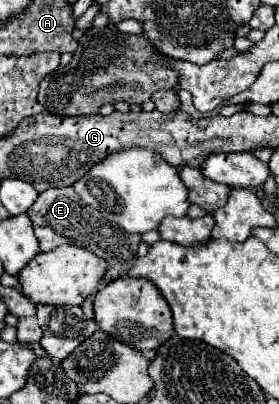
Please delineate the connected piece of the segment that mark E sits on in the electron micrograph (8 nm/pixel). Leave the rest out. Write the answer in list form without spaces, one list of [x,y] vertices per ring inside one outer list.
[[[72,186],[70,188],[50,188],[46,192],[40,192],[36,202],[32,204],[32,208],[26,214],[30,216],[30,220],[34,224],[34,234],[40,242],[42,252],[48,252],[60,244],[76,244],[76,246],[82,246],[82,248],[94,252],[96,256],[104,258],[110,264],[108,272],[102,278],[106,284],[112,278],[126,276],[138,258],[138,244],[142,242],[142,238],[138,234],[124,232],[116,224],[110,224],[110,220],[106,220],[100,212],[96,212],[96,208],[84,204]]]

